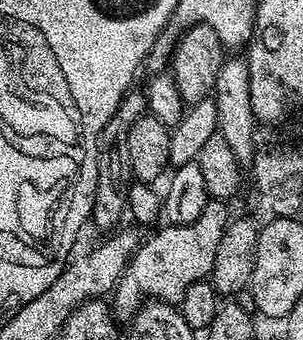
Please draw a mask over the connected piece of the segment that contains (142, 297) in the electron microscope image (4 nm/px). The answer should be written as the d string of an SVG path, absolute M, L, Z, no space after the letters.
M208 199L197 222L167 224L155 230L160 232L153 233L148 240L146 237L140 243L127 263L123 277L115 285L113 315L116 321L132 321L140 305L148 298L152 301L178 302L182 300L185 290L193 286L193 282L210 277L213 261L217 259L217 245L221 243L221 234L225 234L229 223L227 208L224 201Z

